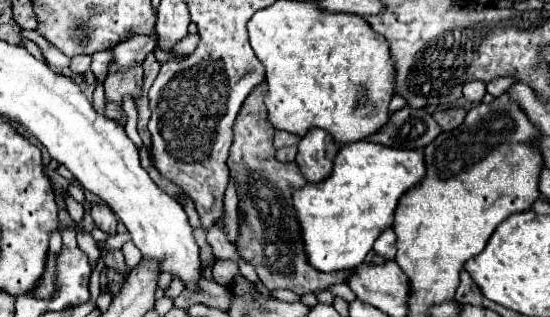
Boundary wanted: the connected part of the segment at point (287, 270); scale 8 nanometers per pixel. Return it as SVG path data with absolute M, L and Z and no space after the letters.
M267 83L257 85L255 93L247 97L239 117L235 121L235 141L229 155L231 177L237 183L239 207L245 211L245 223L239 227L239 255L251 263L261 279L261 283L275 289L291 289L299 295L311 291L323 291L333 283L347 281L347 273L319 273L307 265L307 257L303 257L303 245L299 241L299 233L295 233L295 211L291 209L291 189L299 189L307 183L297 163L281 163L277 161L273 147L275 129L267 119L267 107L263 103L267 95Z

